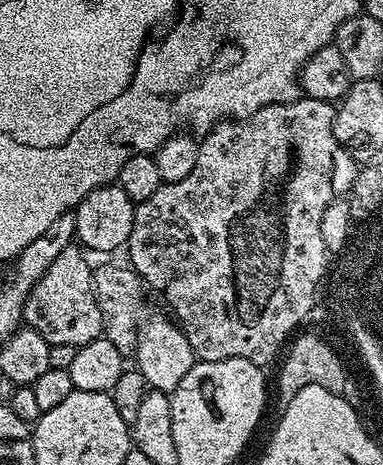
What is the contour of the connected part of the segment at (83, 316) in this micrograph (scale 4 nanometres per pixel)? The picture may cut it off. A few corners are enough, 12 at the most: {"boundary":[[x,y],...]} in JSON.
{"boundary":[[77,246],[51,262],[24,323],[49,345],[102,335],[94,265]]}

